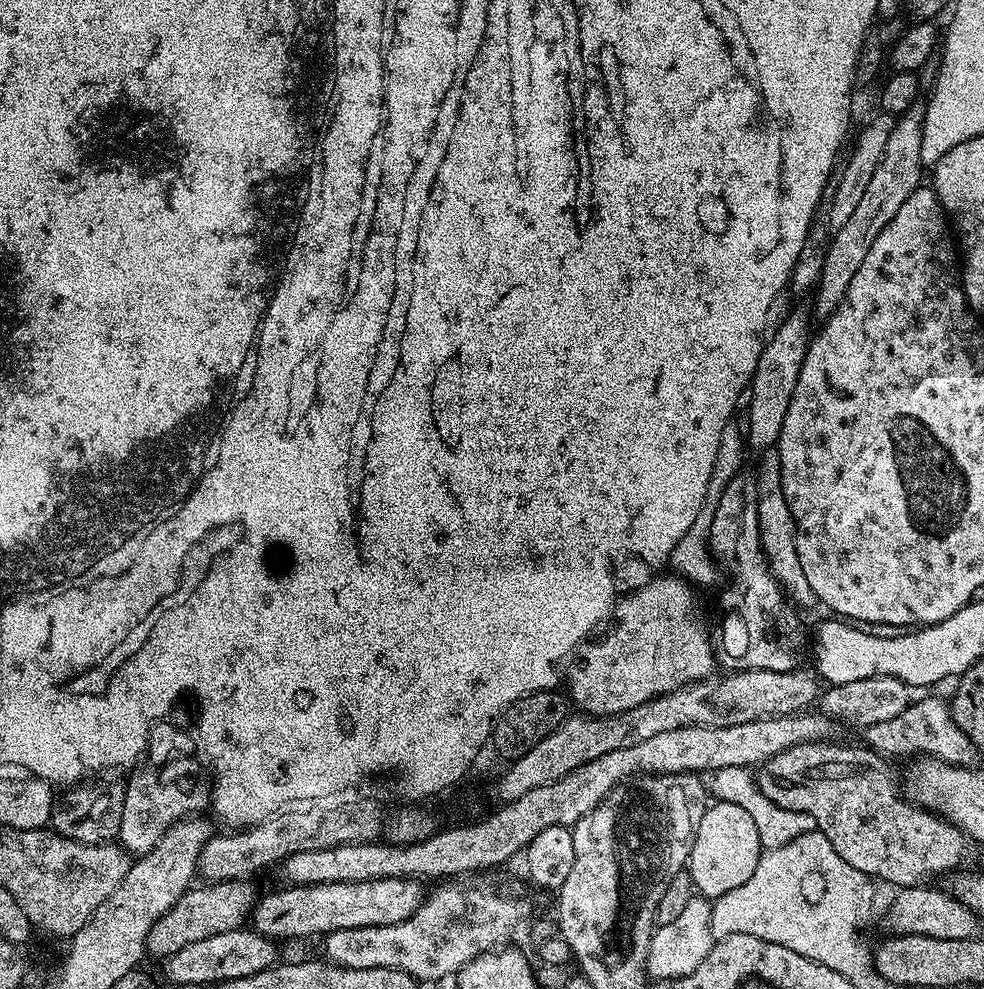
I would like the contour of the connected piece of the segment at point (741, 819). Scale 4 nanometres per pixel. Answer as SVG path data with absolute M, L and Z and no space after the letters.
M712 802L705 808L702 822L698 822L698 830L692 837L686 871L699 895L717 898L742 886L745 877L754 874L761 853L758 829L754 827L750 814L746 814L742 806L730 802Z

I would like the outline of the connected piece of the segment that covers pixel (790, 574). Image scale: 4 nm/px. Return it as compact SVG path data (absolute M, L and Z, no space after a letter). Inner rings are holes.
M764 450L759 453L759 456L760 465L754 468L754 475L758 486L760 545L764 551L764 557L768 559L768 567L772 569L772 575L776 577L776 581L780 583L788 599L801 609L808 608L811 604L817 603L817 598L814 590L810 590L810 582L806 582L806 574L802 574L802 562L798 562L794 518L790 514L790 506L786 506L786 498L782 494L780 453L775 450Z

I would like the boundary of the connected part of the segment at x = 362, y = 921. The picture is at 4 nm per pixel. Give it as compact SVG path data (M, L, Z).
M378 878L366 882L334 882L333 884L305 884L280 886L269 896L257 899L250 917L250 924L261 936L269 940L300 940L303 936L323 938L329 932L394 926L410 918L424 900L426 888L418 880Z

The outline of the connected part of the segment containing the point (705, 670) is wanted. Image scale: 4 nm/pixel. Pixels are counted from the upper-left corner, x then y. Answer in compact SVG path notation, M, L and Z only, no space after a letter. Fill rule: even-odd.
M656 576L617 602L616 616L620 624L605 634L601 644L590 645L568 676L567 695L570 700L572 695L581 713L613 716L634 710L642 702L713 675L714 644L708 641L703 626L696 621L693 585L676 576Z

